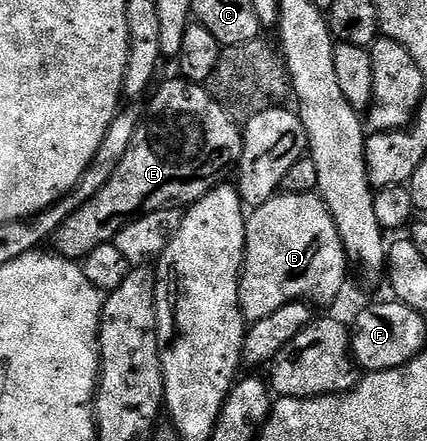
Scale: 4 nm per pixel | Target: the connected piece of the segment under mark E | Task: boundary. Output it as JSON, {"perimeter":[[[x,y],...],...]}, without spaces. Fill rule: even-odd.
{"perimeter":[[[176,80],[177,82],[165,82],[161,87],[156,87],[157,95],[149,102],[149,111],[144,111],[141,123],[137,126],[135,136],[131,140],[131,148],[127,148],[127,156],[119,160],[119,168],[111,175],[111,180],[83,204],[53,233],[51,246],[61,257],[70,260],[80,260],[87,256],[99,244],[107,244],[113,241],[113,237],[122,230],[125,225],[134,218],[140,218],[143,214],[150,214],[156,210],[173,208],[180,204],[188,208],[197,202],[207,192],[211,192],[216,186],[222,185],[225,178],[234,173],[235,167],[241,161],[241,149],[243,148],[243,130],[224,108],[209,95],[204,85]]]}

